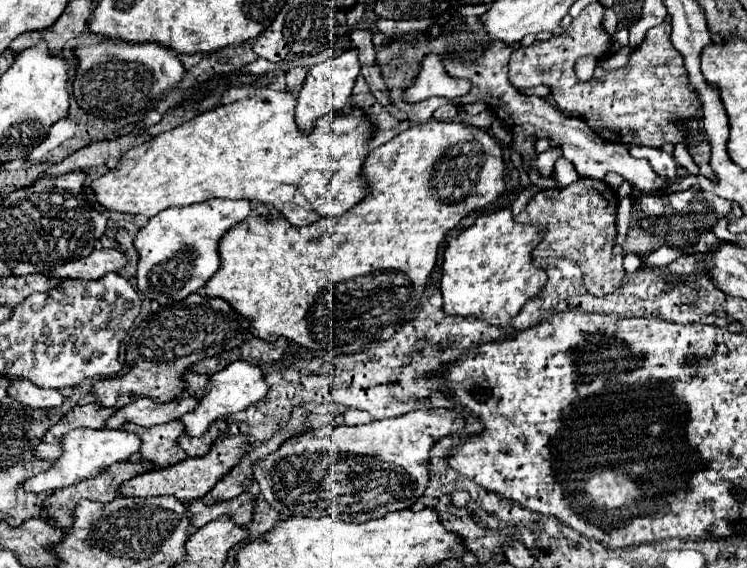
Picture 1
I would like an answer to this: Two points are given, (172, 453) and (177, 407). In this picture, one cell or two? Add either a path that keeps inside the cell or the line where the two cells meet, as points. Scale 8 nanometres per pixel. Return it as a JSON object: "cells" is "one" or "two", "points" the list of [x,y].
{"cells":"two","points":[[122,428],[122,426],[128,422],[147,428],[153,427],[153,425],[162,425],[165,423],[169,423],[169,421],[180,420]]}

